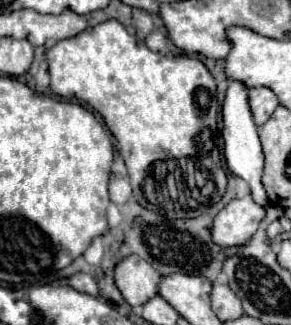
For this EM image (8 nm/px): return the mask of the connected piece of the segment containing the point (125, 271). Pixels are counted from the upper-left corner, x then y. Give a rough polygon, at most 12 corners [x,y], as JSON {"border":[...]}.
{"border":[[137,254],[121,258],[113,280],[129,306],[157,294],[161,274]]}

